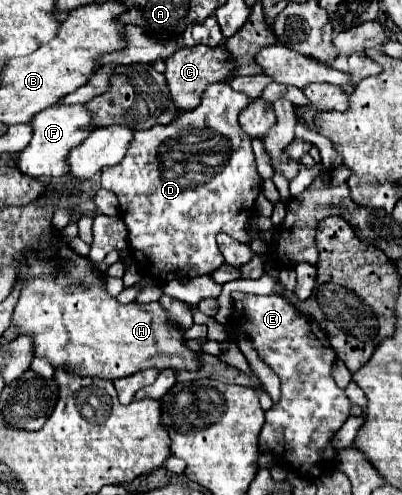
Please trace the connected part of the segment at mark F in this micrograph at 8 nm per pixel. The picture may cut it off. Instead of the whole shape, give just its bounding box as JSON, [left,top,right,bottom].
[19,105,95,179]

